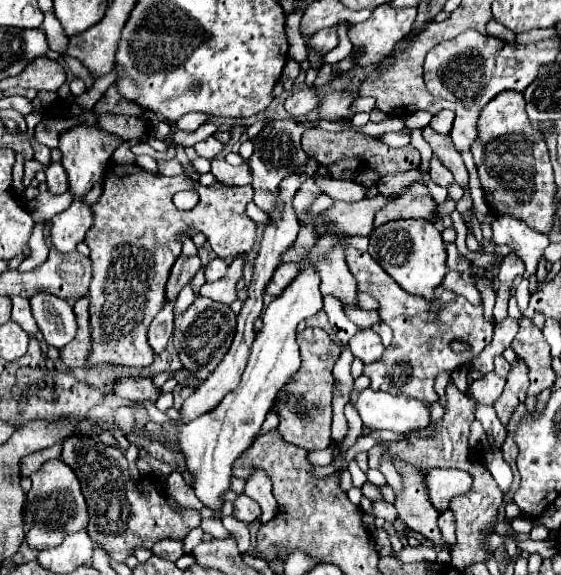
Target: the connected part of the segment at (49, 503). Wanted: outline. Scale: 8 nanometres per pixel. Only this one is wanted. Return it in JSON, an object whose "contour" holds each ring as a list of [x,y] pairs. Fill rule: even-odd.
{"contour":[[[51,459],[41,465],[41,469],[31,475],[33,487],[27,493],[25,503],[25,541],[31,549],[47,549],[57,547],[63,541],[63,535],[71,531],[79,531],[79,527],[87,525],[87,505],[81,493],[79,479],[61,459]]]}

